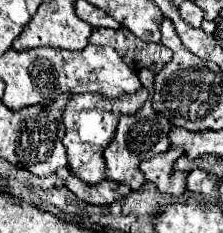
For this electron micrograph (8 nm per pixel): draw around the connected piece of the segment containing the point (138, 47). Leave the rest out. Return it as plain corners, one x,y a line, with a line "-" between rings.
124,26
120,30
96,28
90,36
90,44
96,46
108,44
120,54
120,58
124,58
124,62
128,62
128,66
132,66
132,70
148,68
154,74
160,72
162,66
172,58
170,50
164,44
144,42

